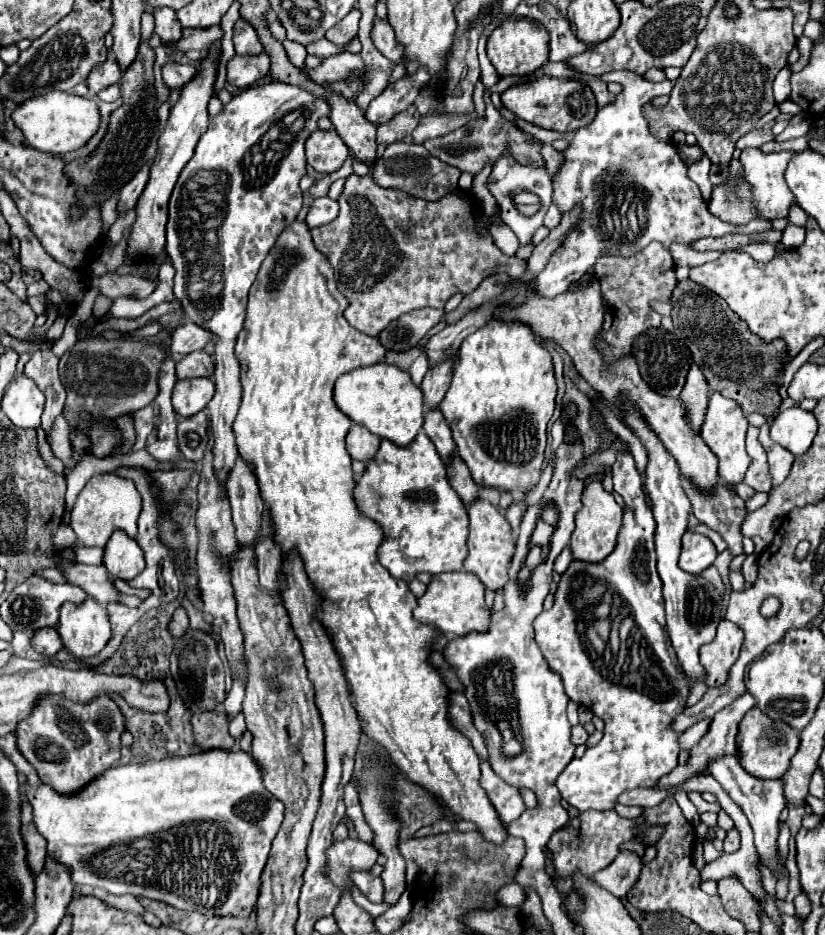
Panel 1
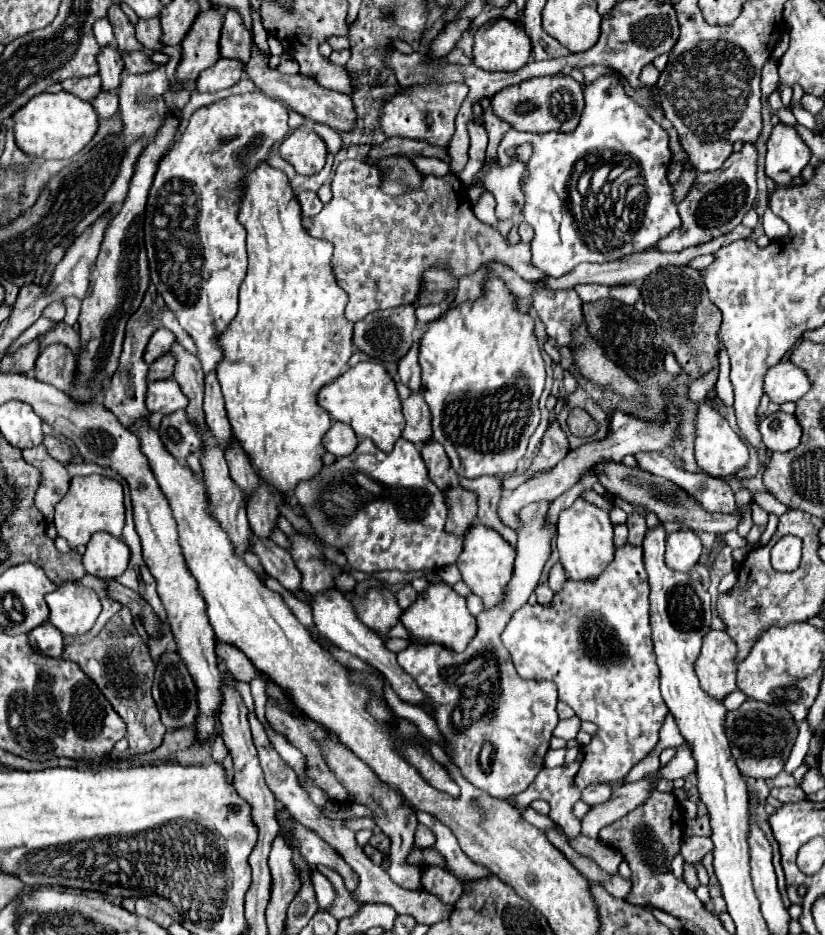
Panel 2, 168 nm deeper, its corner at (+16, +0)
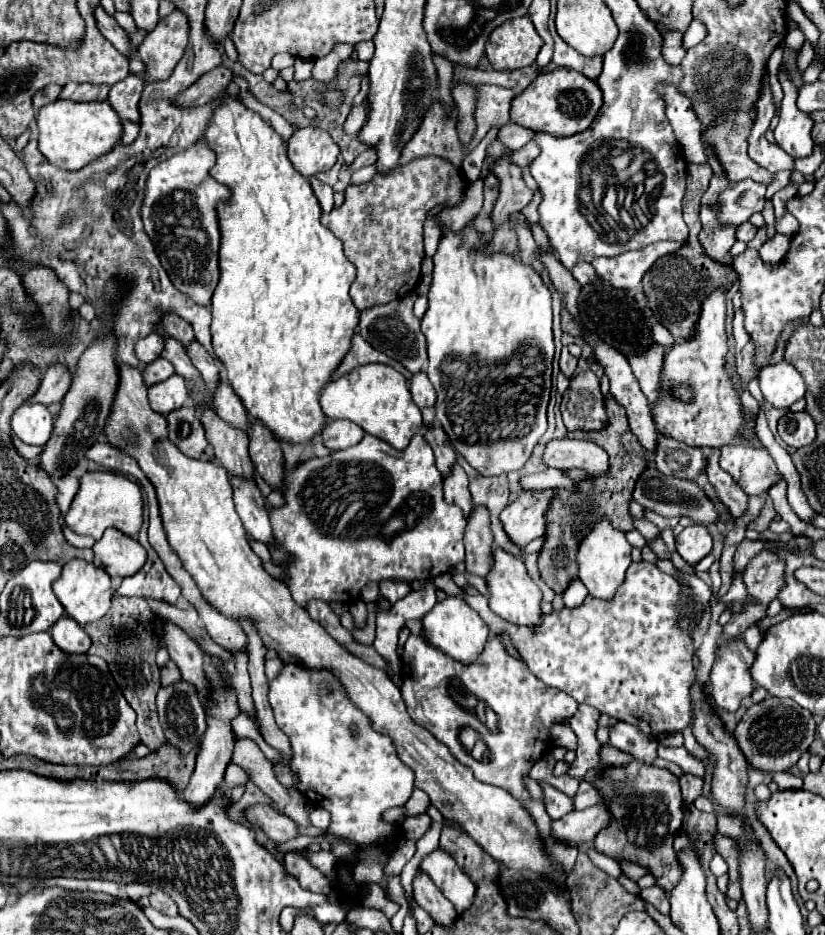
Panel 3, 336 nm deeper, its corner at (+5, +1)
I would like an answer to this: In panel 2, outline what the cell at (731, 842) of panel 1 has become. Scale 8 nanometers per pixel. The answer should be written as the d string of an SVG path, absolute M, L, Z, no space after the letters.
M692 836L692 838L684 838L682 840L682 858L684 862L688 864L694 864L694 862L700 862L708 852L712 852L714 844L710 838L698 838L698 836Z

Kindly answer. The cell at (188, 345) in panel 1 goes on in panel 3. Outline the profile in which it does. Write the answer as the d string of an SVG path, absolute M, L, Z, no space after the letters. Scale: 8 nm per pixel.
M151 333L145 339L139 339L135 343L135 357L143 365L149 365L151 361L155 361L161 355L161 351L163 351L163 339L155 333Z

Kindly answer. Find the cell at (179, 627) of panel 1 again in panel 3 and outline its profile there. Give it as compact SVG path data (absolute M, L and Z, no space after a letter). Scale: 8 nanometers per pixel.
M169 661L163 669L161 669L161 687L167 687L167 685L173 685L173 683L179 683L181 679L181 673L179 673L179 667Z

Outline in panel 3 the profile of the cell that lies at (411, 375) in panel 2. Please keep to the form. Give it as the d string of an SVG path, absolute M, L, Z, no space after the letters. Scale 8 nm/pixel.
M425 373L413 375L409 387L411 387L413 401L417 403L419 409L425 409L425 407L433 407L435 405L435 389L431 387L431 383L429 383L429 379L427 379Z

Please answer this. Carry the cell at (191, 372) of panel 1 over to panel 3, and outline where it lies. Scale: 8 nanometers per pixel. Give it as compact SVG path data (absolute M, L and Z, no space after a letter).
M159 357L159 359L155 359L155 363L149 363L149 365L143 369L141 375L143 375L143 383L145 383L147 387L151 387L151 385L155 385L155 383L161 383L161 381L169 379L173 373L175 373L173 365L171 365L167 359Z

